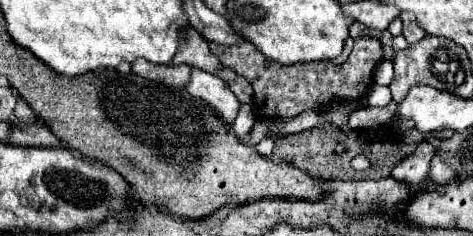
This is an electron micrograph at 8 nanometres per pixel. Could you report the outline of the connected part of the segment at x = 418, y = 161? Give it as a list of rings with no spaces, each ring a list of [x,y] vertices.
[[[426,141],[418,143],[416,151],[394,167],[392,177],[402,183],[410,183],[410,187],[422,187],[422,183],[426,183],[428,179],[432,155],[434,155],[434,147],[430,143]]]

